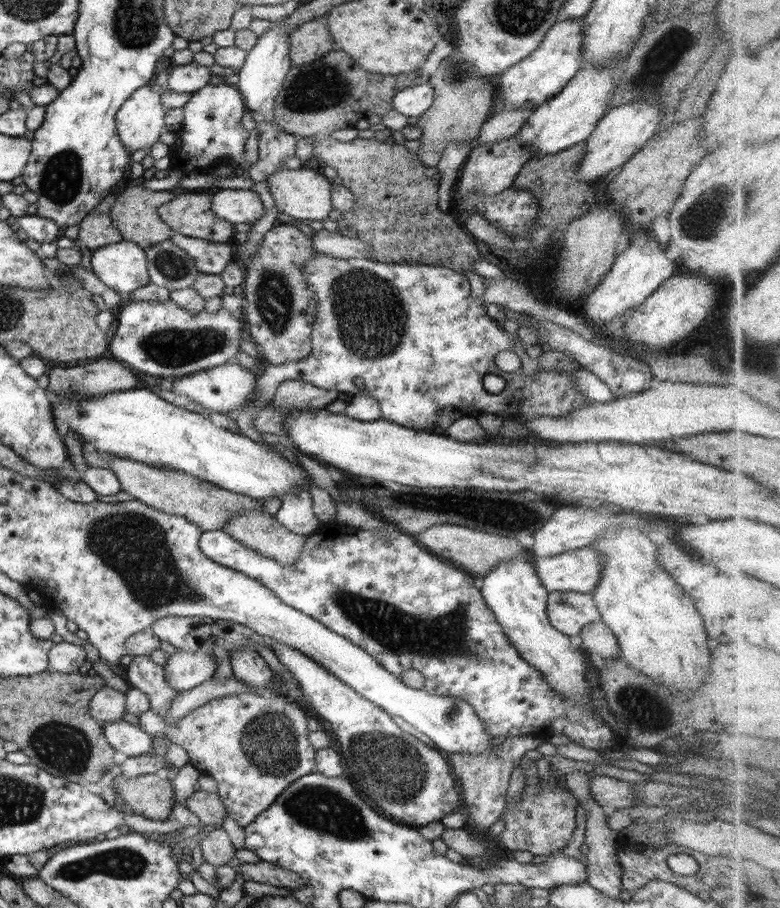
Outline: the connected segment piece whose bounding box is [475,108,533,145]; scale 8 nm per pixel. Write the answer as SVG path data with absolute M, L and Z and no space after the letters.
M528 108L505 109L498 112L498 114L484 122L475 144L495 143L517 136L517 133L526 123L528 114L532 112L533 110L528 110Z

